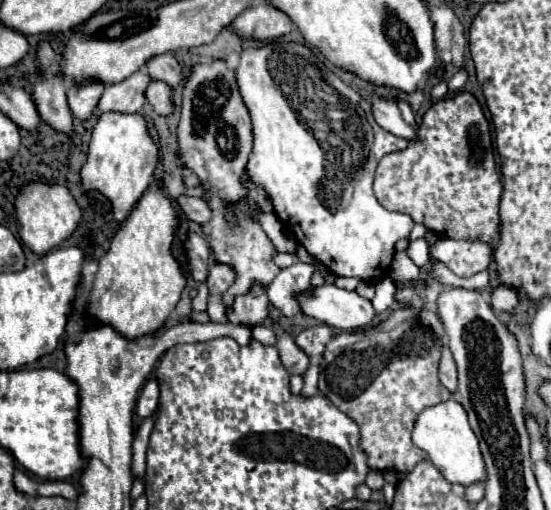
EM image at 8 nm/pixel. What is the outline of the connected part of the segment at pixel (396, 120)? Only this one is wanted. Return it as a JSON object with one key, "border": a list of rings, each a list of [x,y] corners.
{"border":[[[370,97],[370,103],[374,107],[372,111],[380,127],[406,141],[414,141],[418,137],[418,123],[406,101]]]}

